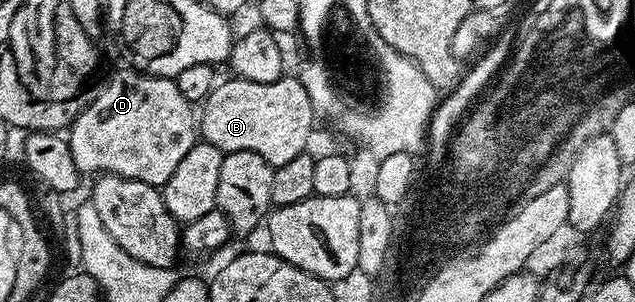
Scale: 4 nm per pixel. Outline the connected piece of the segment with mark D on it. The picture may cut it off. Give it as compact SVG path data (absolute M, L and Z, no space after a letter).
M131 67L123 68L95 90L92 102L72 120L66 133L70 155L74 155L74 163L82 175L113 173L126 179L138 179L142 183L162 187L168 182L170 175L174 175L174 167L182 163L186 151L196 145L198 117L194 112L193 102L186 100L182 91L178 91L173 78L151 77L149 73L139 72Z

